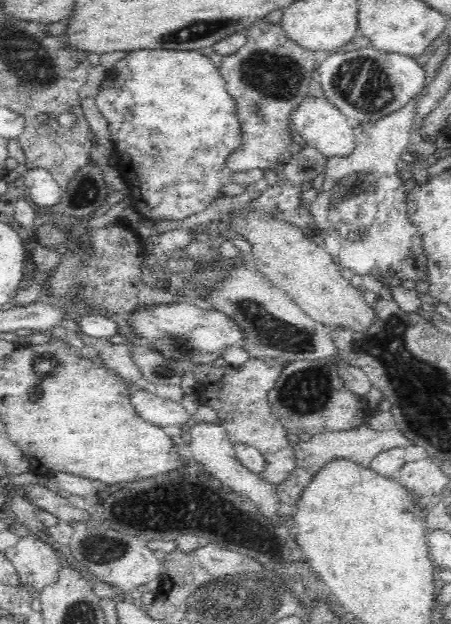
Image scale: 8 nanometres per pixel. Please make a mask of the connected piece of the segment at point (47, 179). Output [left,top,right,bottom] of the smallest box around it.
[24,169,62,207]

